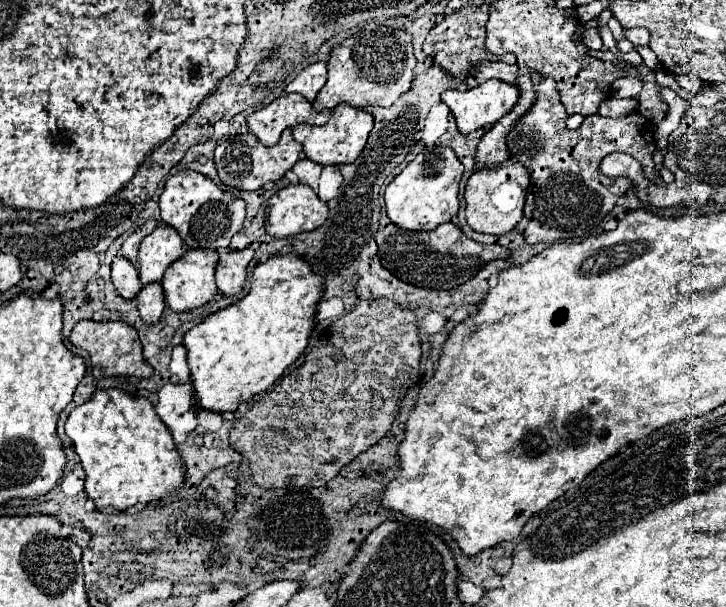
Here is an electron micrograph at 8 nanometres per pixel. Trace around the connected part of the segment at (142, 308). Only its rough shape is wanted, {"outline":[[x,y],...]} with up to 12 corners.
{"outline":[[159,282],[143,286],[135,296],[141,320],[155,324],[165,308]]}

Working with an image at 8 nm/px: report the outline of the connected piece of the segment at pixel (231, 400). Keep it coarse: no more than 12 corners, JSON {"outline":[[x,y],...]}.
{"outline":[[301,256],[183,338],[197,404],[265,392],[305,350],[321,278]]}

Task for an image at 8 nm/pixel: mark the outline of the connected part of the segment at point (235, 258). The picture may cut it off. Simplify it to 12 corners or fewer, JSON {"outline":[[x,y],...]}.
{"outline":[[255,250],[221,254],[215,282],[219,292],[237,294]]}

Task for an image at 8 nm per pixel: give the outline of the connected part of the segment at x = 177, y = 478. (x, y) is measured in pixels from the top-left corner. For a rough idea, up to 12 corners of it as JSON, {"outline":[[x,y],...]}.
{"outline":[[99,390],[65,428],[99,510],[185,488],[147,398]]}

